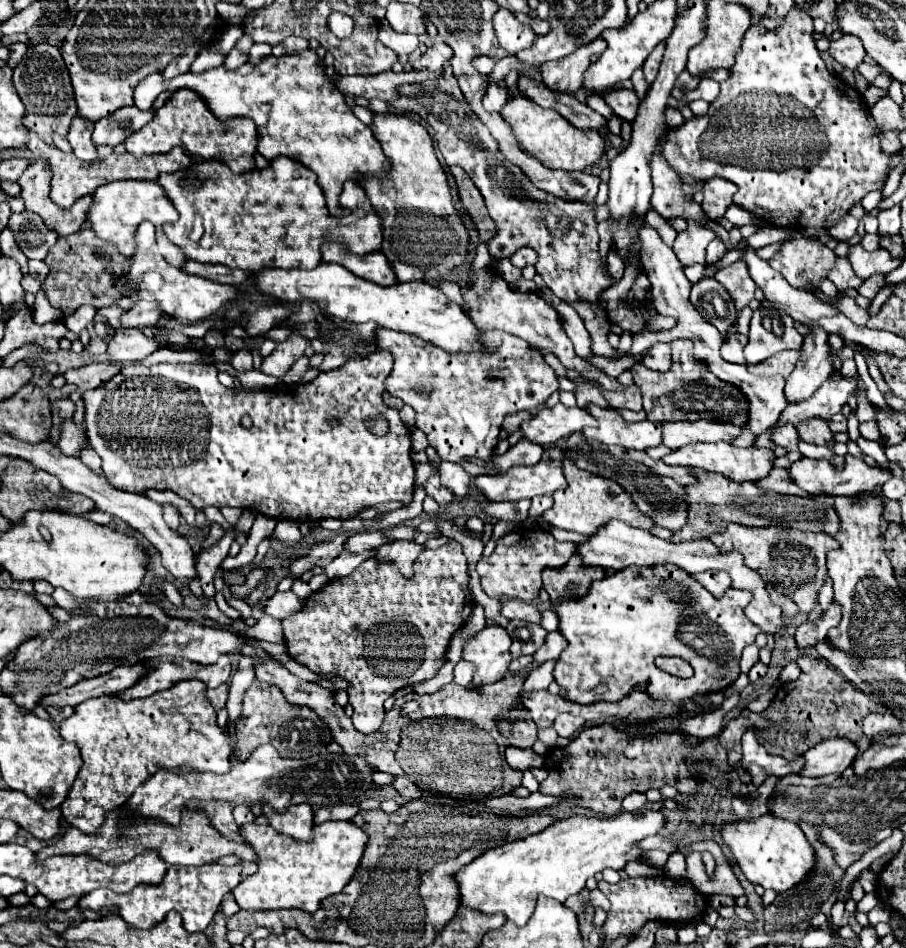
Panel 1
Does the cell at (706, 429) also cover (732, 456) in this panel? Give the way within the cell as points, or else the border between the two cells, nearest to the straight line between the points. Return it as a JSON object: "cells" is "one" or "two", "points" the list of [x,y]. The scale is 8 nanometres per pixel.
{"cells":"two","points":[[674,450],[683,448],[688,444],[698,442],[714,443],[724,441],[732,443]]}

